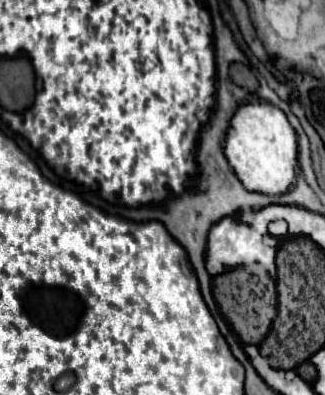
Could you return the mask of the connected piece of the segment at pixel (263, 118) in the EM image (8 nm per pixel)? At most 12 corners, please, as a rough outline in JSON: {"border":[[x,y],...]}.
{"border":[[266,102],[232,116],[224,154],[244,188],[284,194],[298,142]]}

